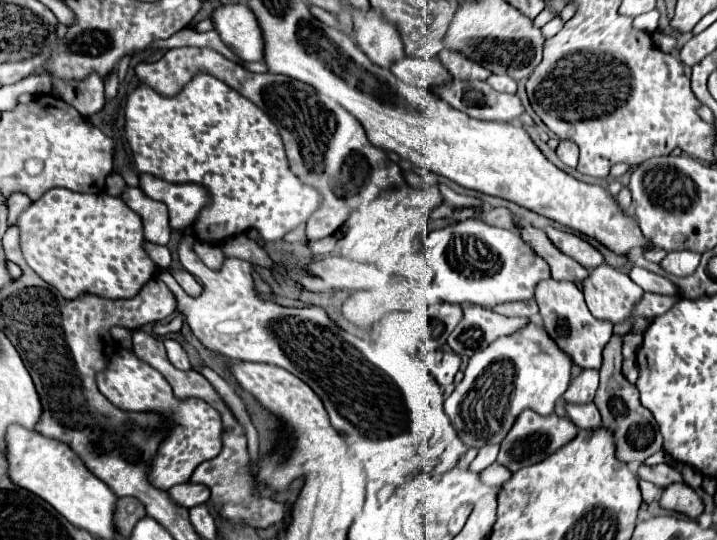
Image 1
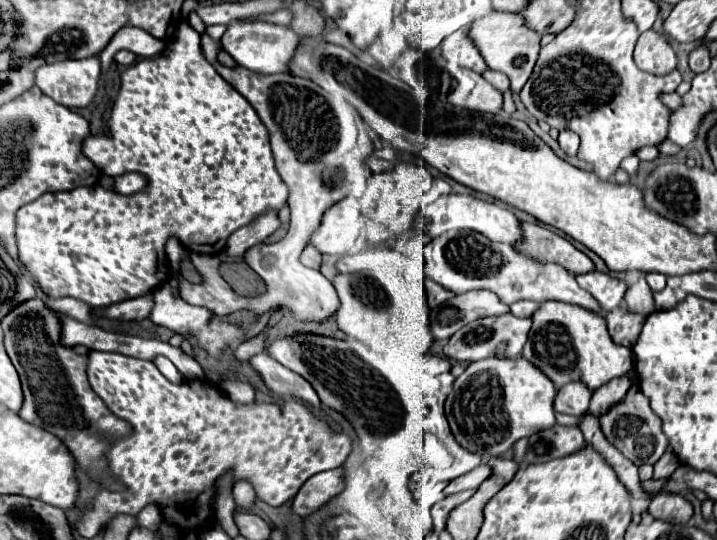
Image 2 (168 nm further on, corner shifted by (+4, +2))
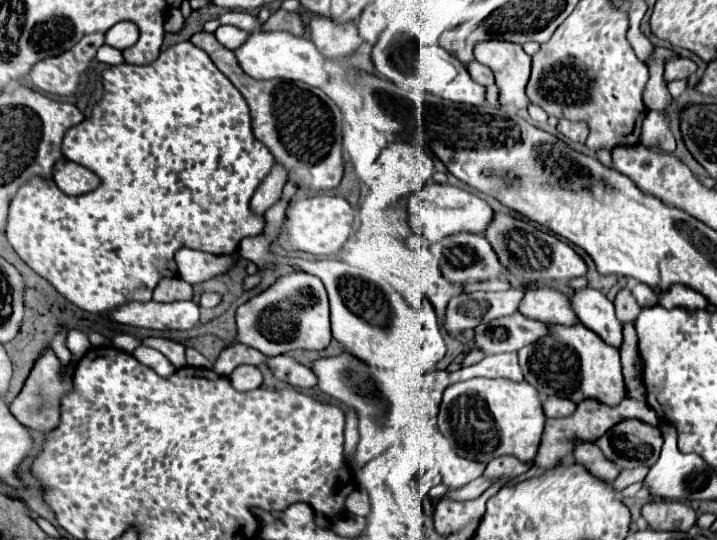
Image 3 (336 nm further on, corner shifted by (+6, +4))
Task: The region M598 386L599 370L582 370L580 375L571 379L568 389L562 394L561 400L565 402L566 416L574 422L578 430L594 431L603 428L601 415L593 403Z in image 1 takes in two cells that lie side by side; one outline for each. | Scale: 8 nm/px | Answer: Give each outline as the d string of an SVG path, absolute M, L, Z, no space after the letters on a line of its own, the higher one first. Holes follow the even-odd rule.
M582 370L580 375L571 379L568 389L561 400L571 404L586 404L594 400L599 386L599 370Z
M565 403L567 418L570 418L578 430L594 431L603 428L602 418L595 403Z

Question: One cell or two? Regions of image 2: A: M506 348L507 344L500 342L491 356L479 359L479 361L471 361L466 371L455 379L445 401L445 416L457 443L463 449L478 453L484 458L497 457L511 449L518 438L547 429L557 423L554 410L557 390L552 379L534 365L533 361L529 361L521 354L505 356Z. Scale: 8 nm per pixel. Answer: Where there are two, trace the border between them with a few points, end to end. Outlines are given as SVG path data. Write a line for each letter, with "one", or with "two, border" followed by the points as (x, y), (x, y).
A: one

